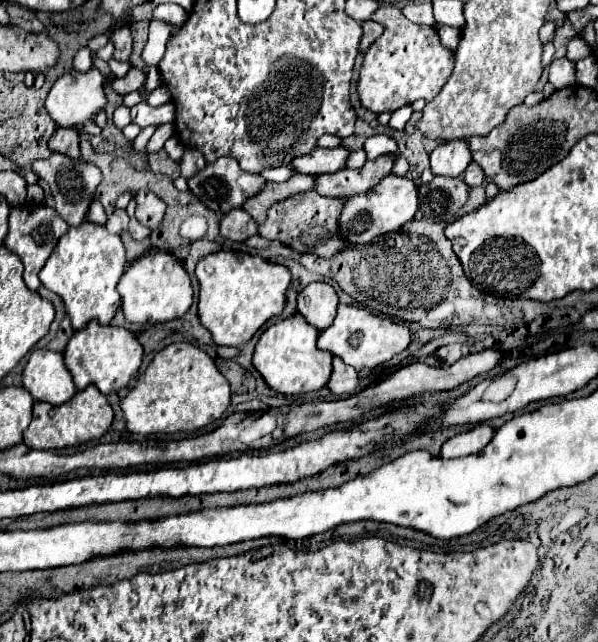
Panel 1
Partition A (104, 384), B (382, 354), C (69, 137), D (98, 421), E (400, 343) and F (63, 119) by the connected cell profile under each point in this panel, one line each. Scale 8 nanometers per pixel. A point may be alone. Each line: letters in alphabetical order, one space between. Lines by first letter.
A
B E
C
D
F

